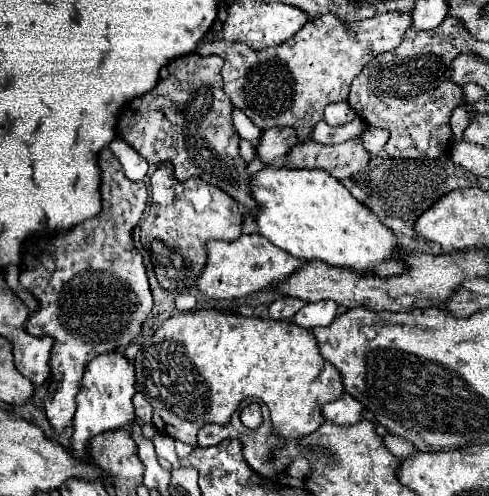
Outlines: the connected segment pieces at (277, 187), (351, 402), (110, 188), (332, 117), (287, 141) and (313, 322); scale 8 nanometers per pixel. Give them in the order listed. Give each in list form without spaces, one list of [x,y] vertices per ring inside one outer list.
[[[265,166],[257,174],[251,176],[249,190],[253,200],[257,202],[257,226],[259,234],[265,236],[273,246],[285,250],[287,254],[303,260],[321,260],[331,266],[347,266],[355,272],[371,272],[377,276],[395,276],[405,272],[405,266],[393,258],[397,252],[393,232],[385,228],[377,216],[363,204],[359,204],[351,192],[329,176],[325,170],[295,170],[295,168],[271,168]]]
[[[347,392],[339,400],[329,402],[323,408],[325,420],[335,422],[335,424],[357,424],[361,420],[361,412],[363,412],[361,402],[357,402]]]
[[[101,148],[99,152],[99,168],[101,168],[101,212],[95,218],[89,218],[77,228],[65,230],[61,234],[41,232],[33,234],[25,240],[21,250],[21,274],[19,282],[27,288],[37,300],[39,310],[27,320],[25,330],[31,336],[51,336],[55,340],[51,348],[51,380],[49,394],[45,398],[45,412],[51,426],[57,432],[63,432],[67,424],[71,424],[73,414],[77,410],[75,396],[81,386],[81,378],[85,366],[99,354],[111,350],[123,350],[141,334],[141,326],[147,314],[153,308],[153,298],[149,290],[149,282],[145,276],[145,266],[141,254],[133,246],[131,232],[141,220],[147,208],[147,186],[143,182],[129,182],[123,174],[119,160],[113,156],[109,148]]]
[[[335,102],[325,108],[325,122],[329,126],[343,126],[353,118],[357,118],[357,114],[353,112],[353,108],[349,108],[347,102]]]
[[[271,128],[261,134],[261,140],[257,144],[257,156],[265,164],[271,160],[287,154],[297,144],[297,134],[293,128]]]
[[[323,300],[305,304],[305,308],[301,308],[301,312],[297,312],[297,316],[291,318],[291,322],[303,328],[315,328],[315,326],[329,326],[335,316],[337,304],[333,300]]]

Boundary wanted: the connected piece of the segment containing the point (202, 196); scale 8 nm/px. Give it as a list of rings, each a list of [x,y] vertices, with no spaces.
[[[163,164],[151,174],[151,190],[153,204],[141,222],[141,244],[151,256],[157,282],[177,294],[197,284],[207,260],[207,240],[237,240],[241,236],[243,216],[237,202],[221,188],[201,178],[177,182],[169,164]]]

